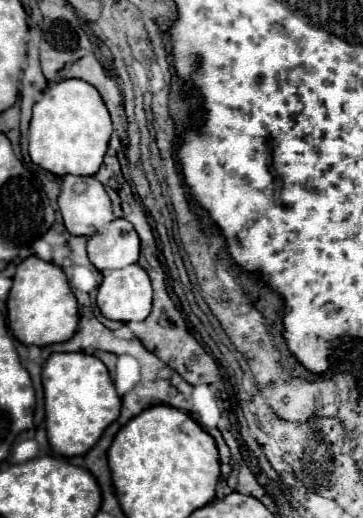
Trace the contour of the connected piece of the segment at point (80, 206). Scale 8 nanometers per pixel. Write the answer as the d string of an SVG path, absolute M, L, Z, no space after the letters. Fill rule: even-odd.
M64 176L58 206L64 226L74 236L94 236L94 232L114 220L110 198L94 176Z

